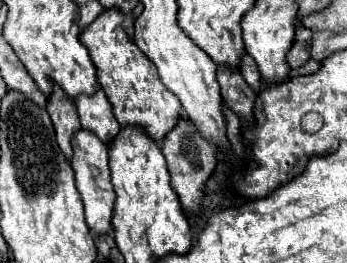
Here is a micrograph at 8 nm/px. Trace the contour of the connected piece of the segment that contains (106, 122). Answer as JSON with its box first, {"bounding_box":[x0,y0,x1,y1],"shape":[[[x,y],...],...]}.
{"bounding_box":[75,89,121,145],"shape":[[[97,89],[95,95],[83,95],[75,99],[79,121],[83,123],[83,129],[97,135],[103,143],[109,145],[113,137],[121,131],[121,125],[117,123],[111,103],[107,101],[103,89]]]}

